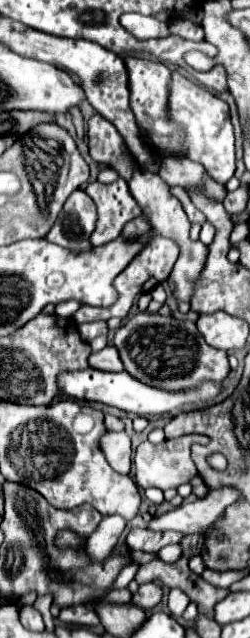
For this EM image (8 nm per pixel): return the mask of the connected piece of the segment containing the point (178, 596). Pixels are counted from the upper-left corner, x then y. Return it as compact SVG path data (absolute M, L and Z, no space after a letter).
M172 588L170 590L170 594L168 594L168 608L170 608L172 614L182 616L182 612L188 606L188 602L190 602L190 598L182 590L178 590L178 588Z

